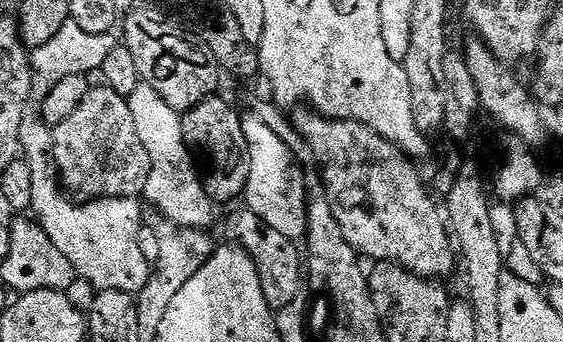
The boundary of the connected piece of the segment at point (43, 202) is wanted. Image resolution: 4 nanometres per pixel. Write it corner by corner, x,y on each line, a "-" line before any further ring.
24,116
19,132
19,147
22,160
27,162
31,176
31,207
30,212
34,220
44,229
46,235
53,241
69,263
75,268
78,276
84,277
92,284
96,291
112,289
132,295
139,294
150,277
152,262
143,254
139,246
139,220
143,213
139,210
139,201
134,197
97,197
80,203
72,199
61,188
58,170
53,156
53,129
43,124
38,116

